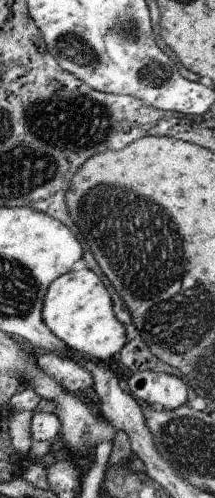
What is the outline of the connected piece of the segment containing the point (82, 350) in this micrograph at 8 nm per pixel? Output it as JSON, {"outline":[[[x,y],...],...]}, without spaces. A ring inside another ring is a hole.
{"outline":[[[92,270],[66,272],[56,278],[48,286],[42,306],[42,320],[50,332],[66,344],[66,348],[98,363],[115,358],[128,340],[124,324],[114,316],[106,286]]]}

